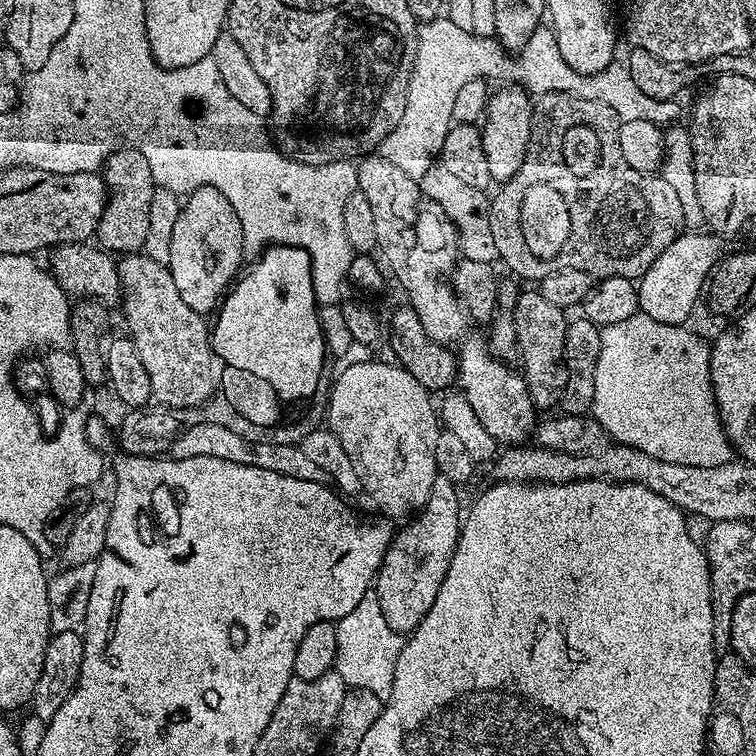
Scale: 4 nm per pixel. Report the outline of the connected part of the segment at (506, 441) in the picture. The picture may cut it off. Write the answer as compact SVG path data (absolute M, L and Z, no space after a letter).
M468 336L458 347L458 385L470 410L482 422L482 430L500 446L520 446L533 435L538 425L538 409L530 398L528 385L519 371L511 372L505 361L495 358L492 349L476 336Z

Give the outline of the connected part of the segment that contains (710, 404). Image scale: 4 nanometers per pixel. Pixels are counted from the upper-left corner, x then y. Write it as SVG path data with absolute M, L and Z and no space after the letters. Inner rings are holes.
M643 314L600 328L600 347L596 354L596 367L592 369L594 398L590 416L600 425L603 435L613 436L616 444L637 448L650 454L650 458L674 462L678 466L714 468L729 463L734 449L724 433L712 380L708 377L709 345L703 344L694 333L684 330L681 325L659 324Z

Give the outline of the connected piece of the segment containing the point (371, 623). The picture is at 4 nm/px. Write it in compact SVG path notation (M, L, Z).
M369 590L341 620L335 621L338 634L338 654L334 669L349 689L361 688L370 690L380 701L387 702L394 686L394 670L398 662L398 654L404 649L405 637L394 631L386 622L386 614L382 614L382 606L378 602L375 590Z

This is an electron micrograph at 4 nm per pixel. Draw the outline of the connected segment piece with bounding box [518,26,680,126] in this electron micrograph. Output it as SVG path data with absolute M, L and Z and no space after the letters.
M551 27L536 28L523 48L519 49L518 56L520 56L520 76L525 80L523 83L533 97L539 98L553 94L581 96L587 100L597 100L599 104L612 108L616 119L621 122L645 121L659 126L669 125L672 122L670 120L680 112L675 99L659 100L650 98L650 94L645 94L635 84L634 78L630 78L627 67L620 65L619 68L619 63L613 62L600 72L591 74L574 71L566 62L566 58L562 58L562 50L558 50L556 35L552 33Z

